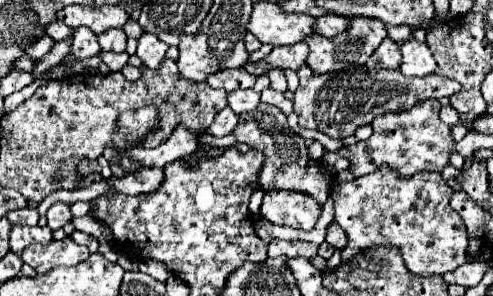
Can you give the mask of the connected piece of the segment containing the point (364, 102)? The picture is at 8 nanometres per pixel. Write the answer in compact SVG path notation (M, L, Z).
M305 64L297 70L299 88L295 90L293 104L295 114L299 116L301 128L319 130L331 138L353 136L357 128L371 124L379 112L401 112L417 104L421 98L443 98L461 90L461 84L439 76L423 76L423 78L407 78L399 70L369 70L367 66L339 70L331 74L315 74Z

